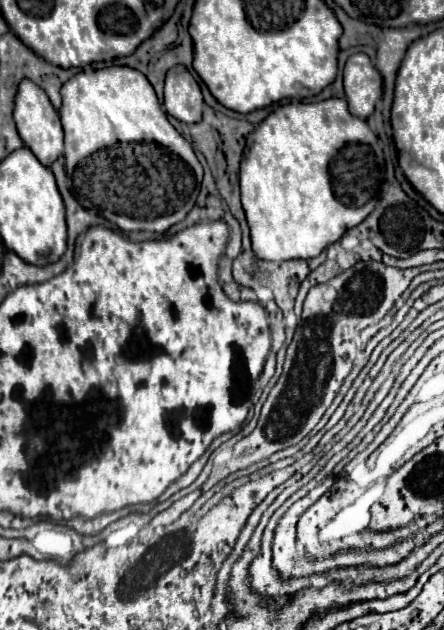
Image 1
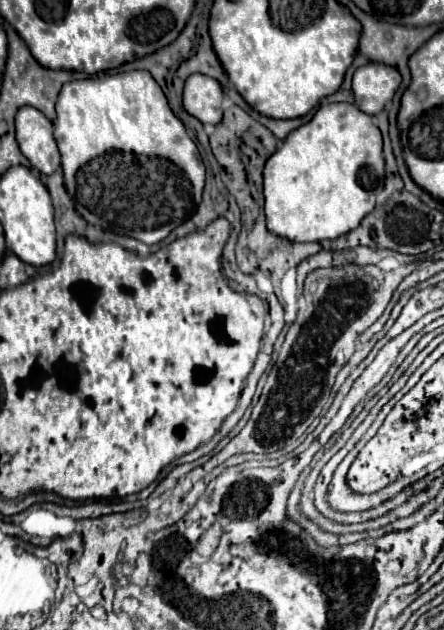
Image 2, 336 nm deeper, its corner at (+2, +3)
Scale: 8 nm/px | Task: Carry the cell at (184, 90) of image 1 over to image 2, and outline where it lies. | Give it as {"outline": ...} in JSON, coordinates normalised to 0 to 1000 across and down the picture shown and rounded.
{"outline":[[[428,119],[410,148],[414,173],[450,195],[495,195],[500,189],[500,138],[468,119]]]}

